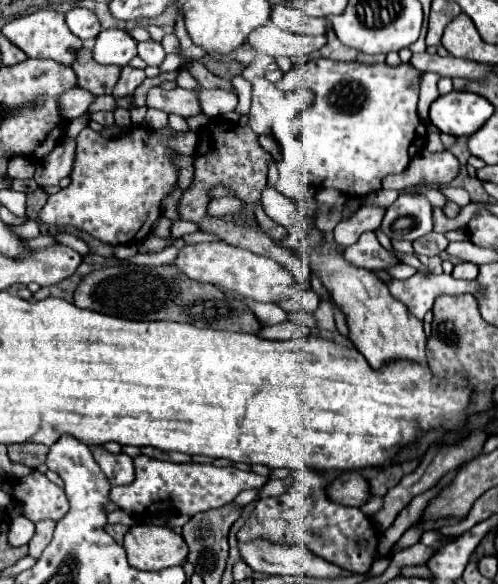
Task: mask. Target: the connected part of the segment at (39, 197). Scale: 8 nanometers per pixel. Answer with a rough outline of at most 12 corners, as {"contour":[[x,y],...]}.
{"contour":[[27,194],[27,216],[35,218],[47,202],[47,194]]}

